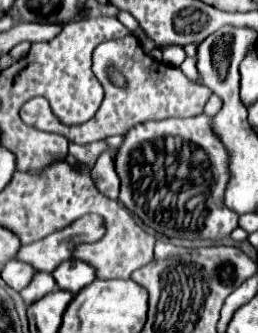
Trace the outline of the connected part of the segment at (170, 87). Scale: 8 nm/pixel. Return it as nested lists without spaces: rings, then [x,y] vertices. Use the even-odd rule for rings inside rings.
[[[132,33],[124,39],[116,39],[116,41],[98,45],[92,55],[92,71],[104,87],[104,101],[92,119],[88,119],[86,123],[80,123],[80,125],[64,125],[52,113],[46,97],[34,97],[22,105],[22,109],[20,109],[22,121],[30,127],[50,131],[50,133],[60,133],[68,141],[84,145],[84,143],[92,143],[92,141],[102,141],[110,135],[124,135],[134,125],[150,121],[150,119],[200,115],[204,103],[212,95],[212,91],[208,91],[208,87],[204,87],[202,83],[192,83],[178,67],[170,67],[166,63],[154,61],[150,55],[146,55],[140,41]],[[110,67],[124,71],[126,87],[116,87],[110,81],[110,75],[106,71]]]

